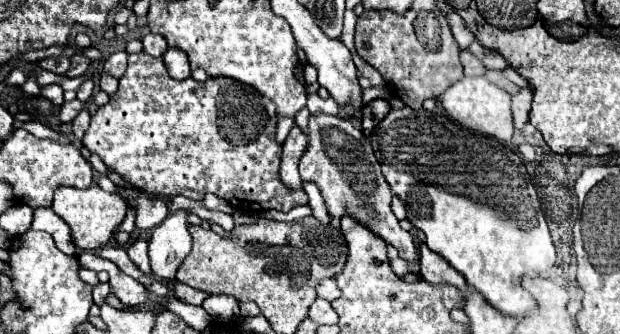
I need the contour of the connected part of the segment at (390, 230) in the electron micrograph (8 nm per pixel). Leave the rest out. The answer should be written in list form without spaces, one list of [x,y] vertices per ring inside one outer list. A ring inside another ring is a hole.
[[[310,115],[308,119],[308,149],[300,159],[300,175],[306,181],[314,181],[326,201],[328,213],[336,219],[342,215],[352,215],[364,223],[372,233],[382,237],[386,243],[400,251],[400,257],[408,263],[408,273],[420,275],[418,249],[414,237],[404,231],[390,209],[392,191],[380,173],[380,165],[374,157],[372,145],[366,141],[360,129],[354,127],[350,119],[340,119],[334,115]],[[358,191],[358,193],[356,193]]]

